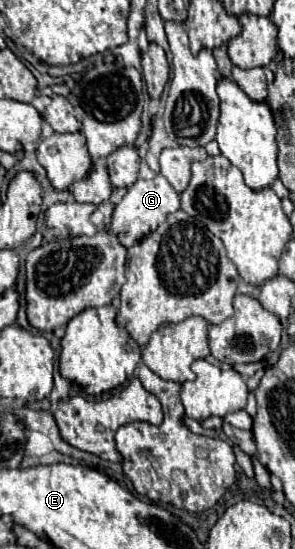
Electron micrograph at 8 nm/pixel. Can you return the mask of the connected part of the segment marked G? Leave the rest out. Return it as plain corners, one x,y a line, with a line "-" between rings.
155,175
153,179
137,179
135,185
127,189
121,203
115,205
107,231
113,231
113,235
121,239
121,245
131,247
135,241
153,233
165,221
165,217
177,209
179,209
179,195
163,175

